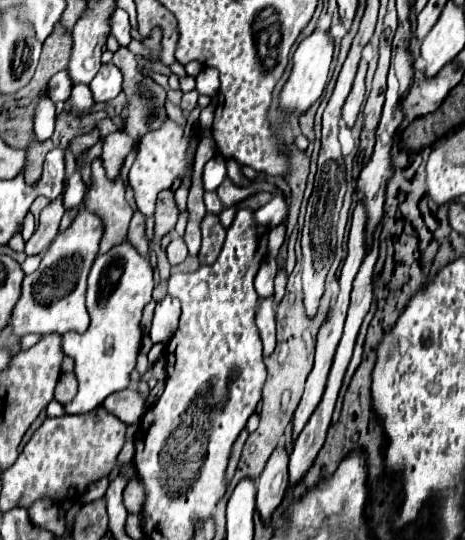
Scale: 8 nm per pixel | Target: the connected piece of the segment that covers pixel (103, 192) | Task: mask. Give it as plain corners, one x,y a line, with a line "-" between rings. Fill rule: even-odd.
101,158
91,166
91,190
85,200
85,208
93,214
99,214
105,222
105,234
101,240
101,254
109,252
111,246
121,244
127,238
127,228
133,216
133,208
125,200
125,186
123,180
117,178
111,182
105,176

